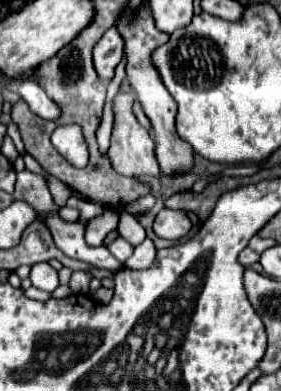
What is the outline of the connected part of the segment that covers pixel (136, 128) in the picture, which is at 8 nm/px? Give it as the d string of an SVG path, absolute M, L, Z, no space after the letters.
M118 92L114 98L114 130L112 130L112 146L108 152L110 164L118 174L124 174L128 178L144 178L144 176L160 178L160 168L154 156L154 140L150 138L148 130L144 130L138 124L132 112L132 104L134 104L134 96Z

